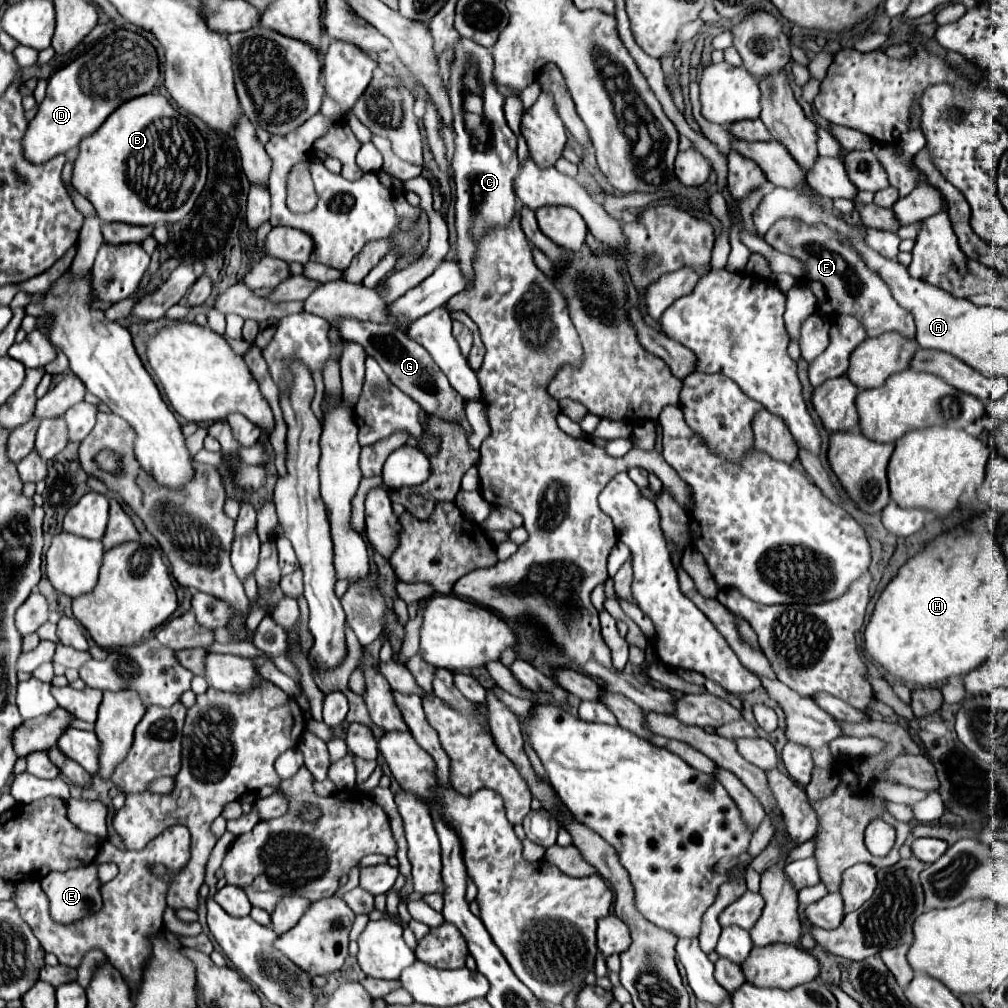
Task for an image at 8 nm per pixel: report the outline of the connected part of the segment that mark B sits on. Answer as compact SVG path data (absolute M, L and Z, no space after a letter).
M160 93L134 97L126 101L122 109L116 109L96 133L80 143L80 153L72 171L72 185L94 205L98 217L106 223L120 221L130 225L172 225L190 213L204 183L206 141L192 121L180 115Z

